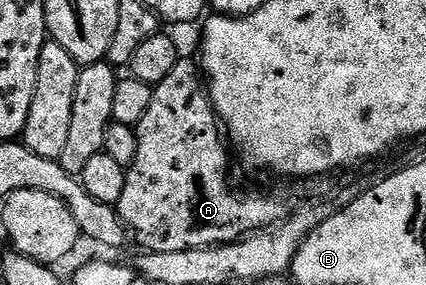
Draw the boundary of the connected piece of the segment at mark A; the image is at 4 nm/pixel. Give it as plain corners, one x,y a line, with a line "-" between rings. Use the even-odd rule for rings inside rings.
180,57
175,68
170,71
169,77
165,77
165,81
154,84
151,100
149,101
149,109
145,112
145,117
141,117
141,121
134,128
135,136
137,137
137,157
133,157
131,166
127,168
125,190
121,193
121,201
117,204
117,210
119,212
119,220
123,222
123,226
133,236
134,242
136,239
143,246
142,250
144,252
181,253
189,249
220,247
223,243
235,243
238,239
244,239
246,235
250,235
252,231
260,231
266,227
272,227
274,223
281,223
288,218
287,203
281,196
238,195
231,188
231,183
227,180
227,166
231,163
230,157
227,156
229,147
225,142
225,135
221,130
219,117
215,114
215,107
211,104
211,97
208,95
204,80
201,78
200,64
196,60
194,63
193,60
187,59
187,57

